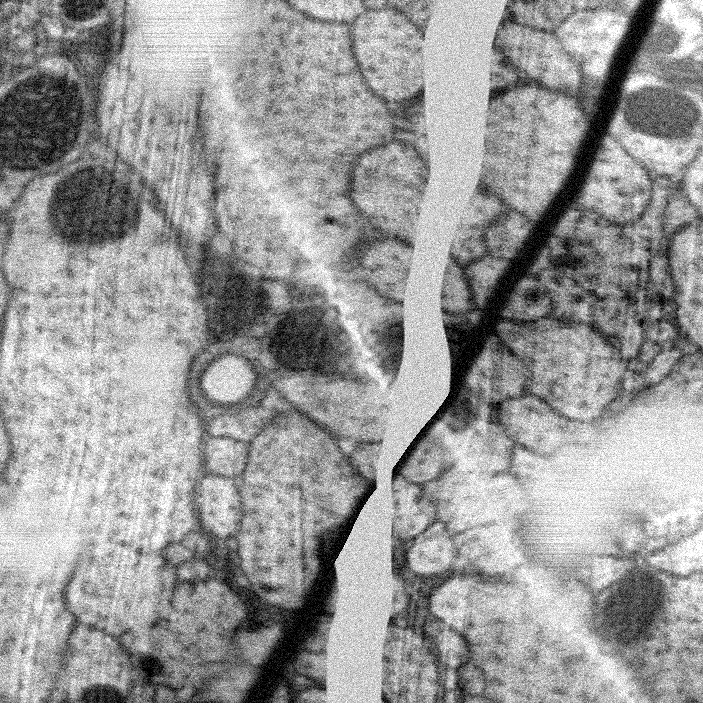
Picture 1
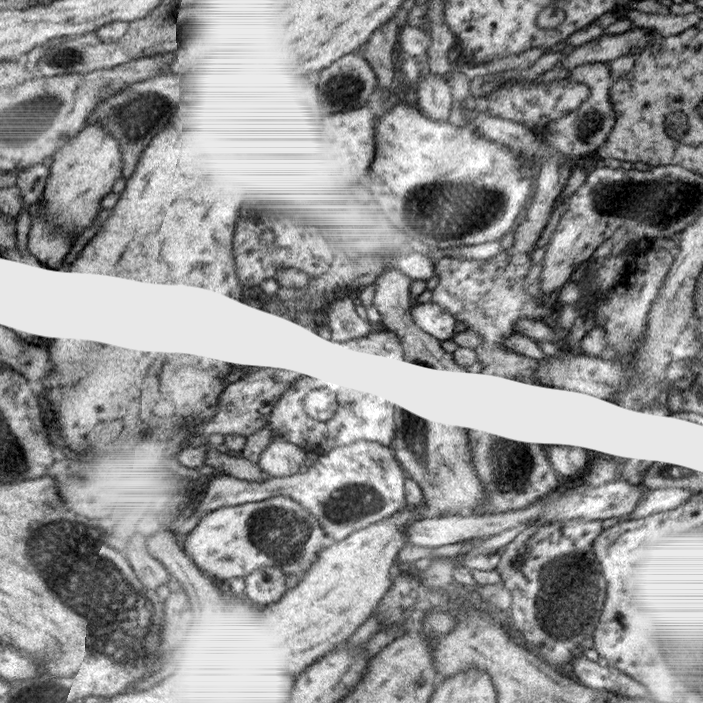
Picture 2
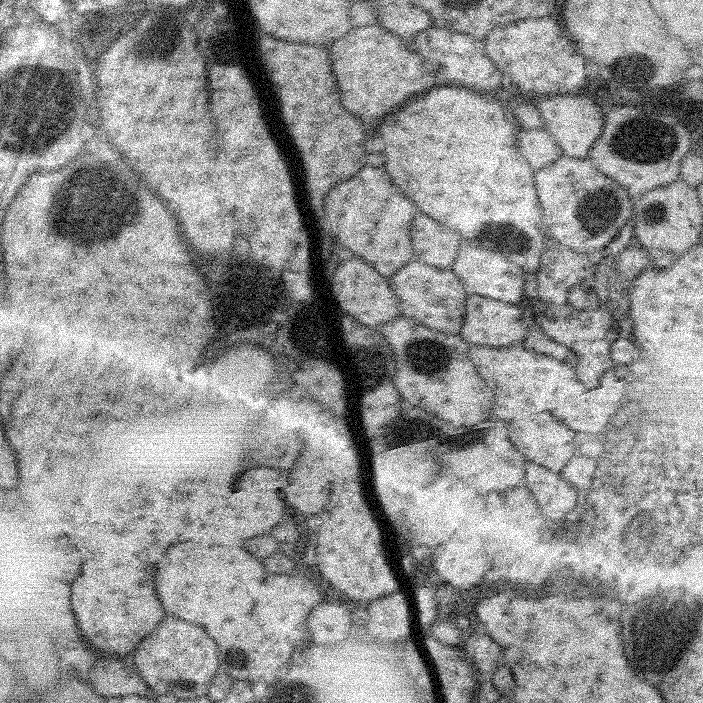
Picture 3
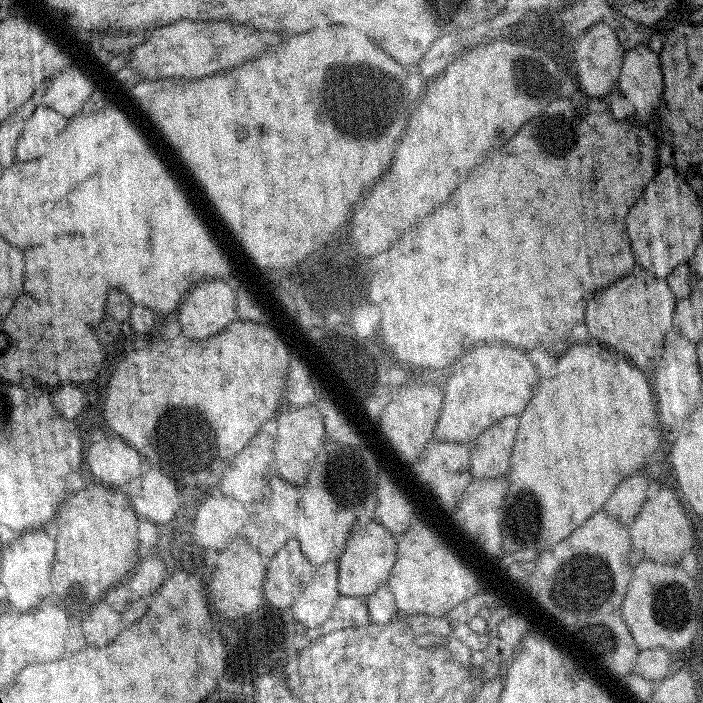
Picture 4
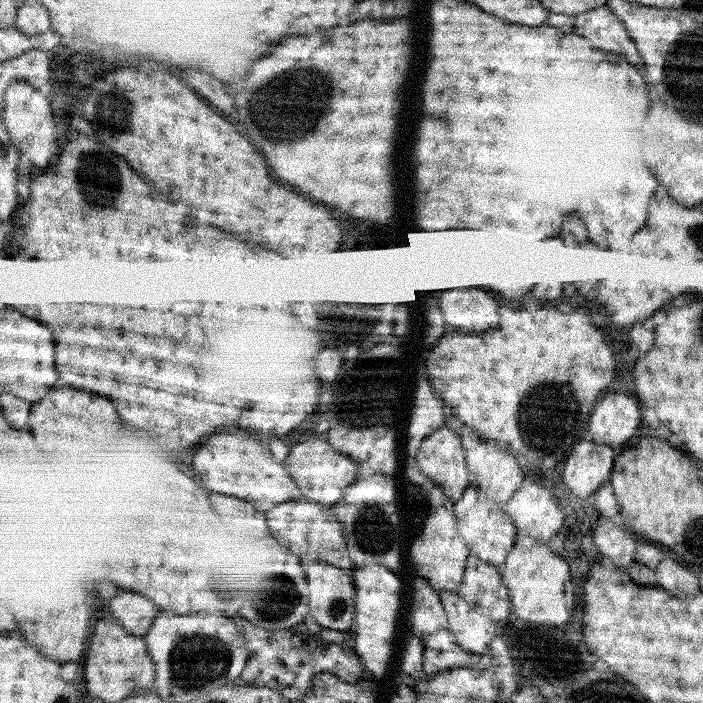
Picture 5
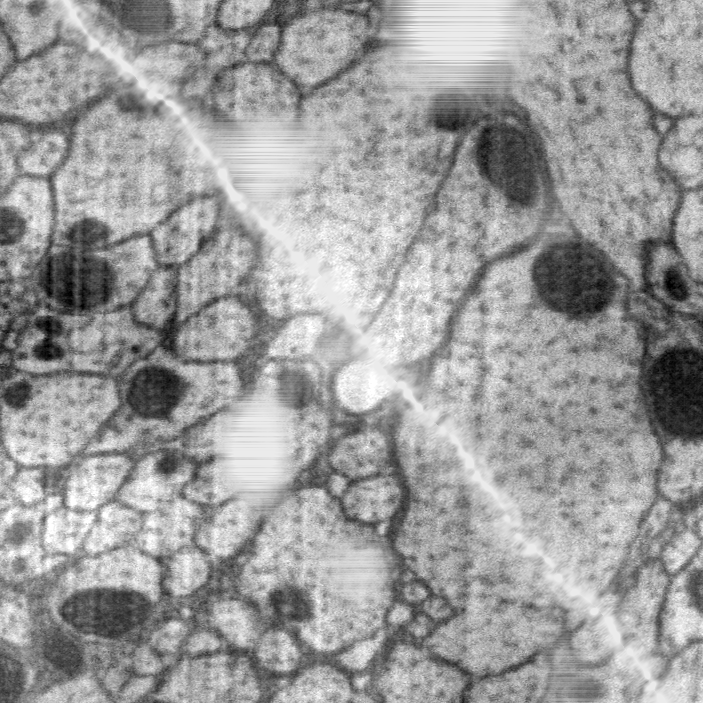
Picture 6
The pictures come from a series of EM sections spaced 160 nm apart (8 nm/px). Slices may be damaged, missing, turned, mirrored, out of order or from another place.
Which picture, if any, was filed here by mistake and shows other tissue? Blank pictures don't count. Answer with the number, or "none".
2

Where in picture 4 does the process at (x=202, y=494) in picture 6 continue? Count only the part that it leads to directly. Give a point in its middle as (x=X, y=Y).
(x=297, y=444)

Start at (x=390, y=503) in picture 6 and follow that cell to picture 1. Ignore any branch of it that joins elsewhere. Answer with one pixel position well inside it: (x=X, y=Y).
(x=218, y=503)

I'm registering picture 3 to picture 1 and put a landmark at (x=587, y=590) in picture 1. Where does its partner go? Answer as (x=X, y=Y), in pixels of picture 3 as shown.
(x=609, y=608)

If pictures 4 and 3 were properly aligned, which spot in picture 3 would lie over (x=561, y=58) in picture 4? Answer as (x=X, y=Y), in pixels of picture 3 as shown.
(x=161, y=25)

